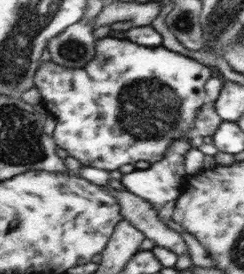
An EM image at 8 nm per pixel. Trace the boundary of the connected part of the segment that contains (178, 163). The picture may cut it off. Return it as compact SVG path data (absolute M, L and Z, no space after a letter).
M184 135L171 144L166 156L147 169L135 169L122 177L125 187L159 210L170 200L178 201L186 190L189 174L185 169L185 158L192 148L192 137Z

